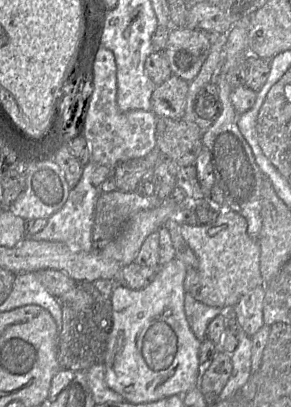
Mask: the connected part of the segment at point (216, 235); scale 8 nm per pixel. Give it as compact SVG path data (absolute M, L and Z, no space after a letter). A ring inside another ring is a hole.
M221 210L216 221L207 225L182 223L181 234L199 261L197 282L189 292L197 301L212 307L234 307L239 299L250 290L265 285L260 272L260 245L258 240L248 235L247 221L239 213Z

